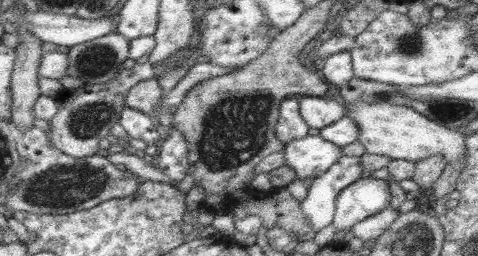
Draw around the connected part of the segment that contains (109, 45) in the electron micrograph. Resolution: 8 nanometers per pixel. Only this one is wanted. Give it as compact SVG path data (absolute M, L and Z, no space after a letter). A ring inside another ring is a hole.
M111 32L64 49L68 58L66 75L81 78L88 84L101 84L113 80L123 68L123 62L129 57L129 41L125 36Z

